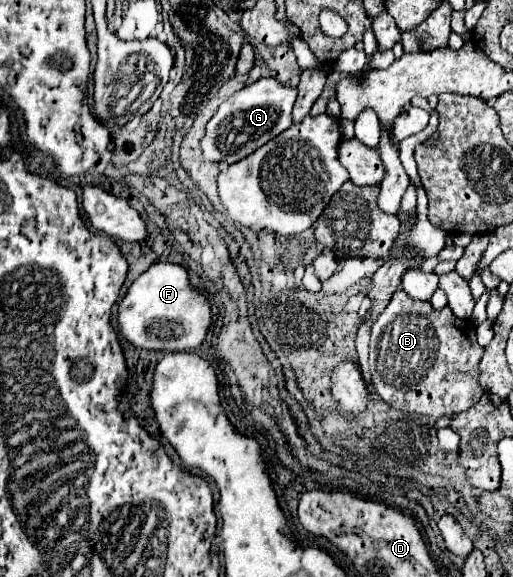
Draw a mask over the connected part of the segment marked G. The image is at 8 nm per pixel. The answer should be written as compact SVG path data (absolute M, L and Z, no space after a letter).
M261 78L257 82L253 82L251 86L245 86L243 90L235 92L233 96L229 96L217 110L217 114L211 118L213 122L207 124L207 132L203 138L203 150L205 156L215 160L223 156L223 152L215 152L213 146L221 146L217 142L221 130L221 122L237 122L237 156L249 156L251 152L255 152L257 148L261 148L265 142L273 140L277 134L281 134L283 130L287 130L293 124L291 118L291 110L297 98L297 88L287 86L287 84L279 84L275 78Z

